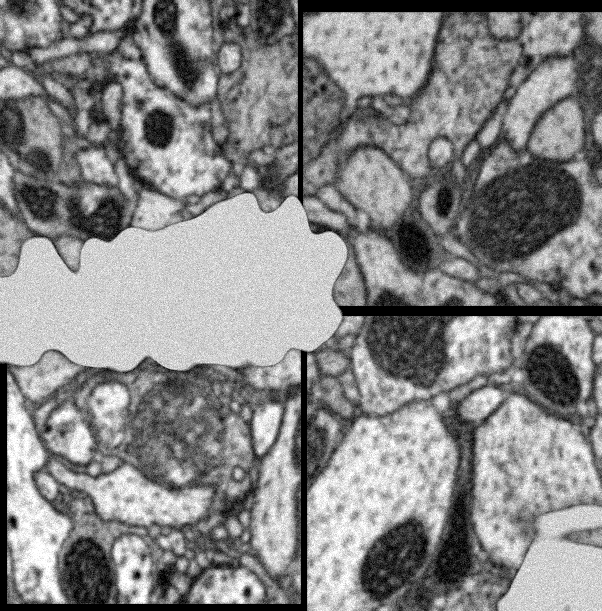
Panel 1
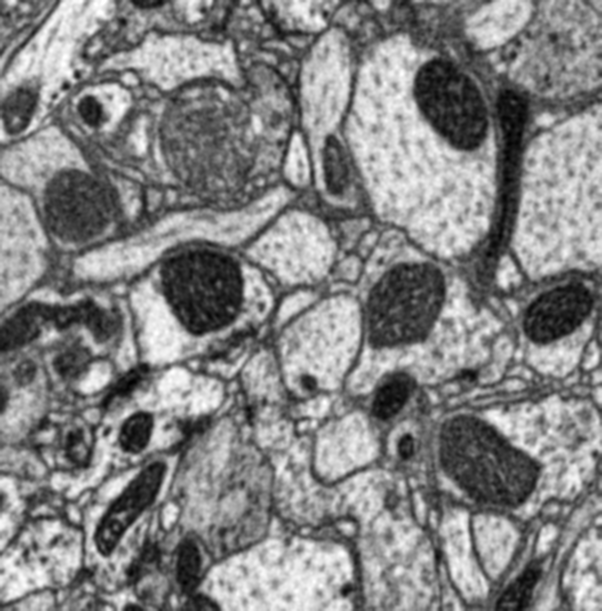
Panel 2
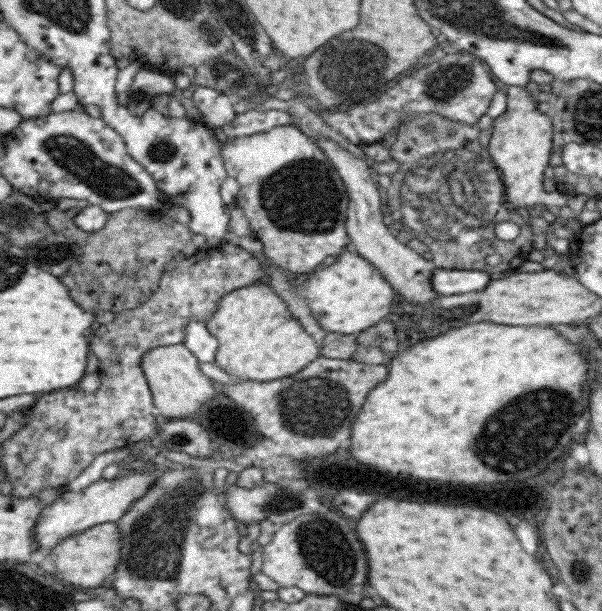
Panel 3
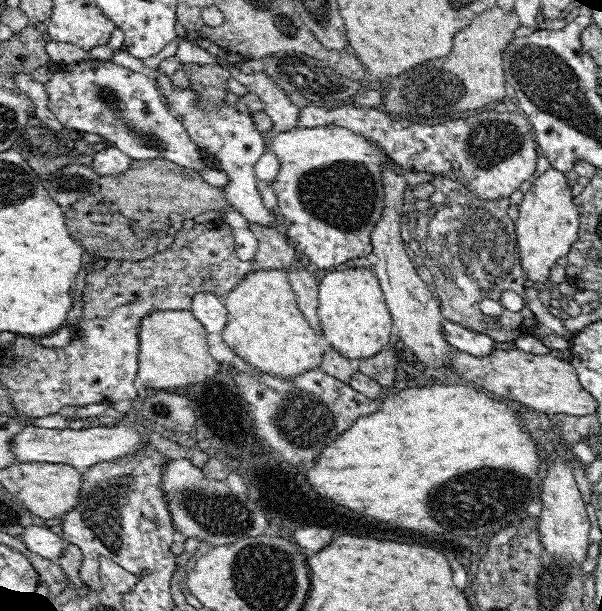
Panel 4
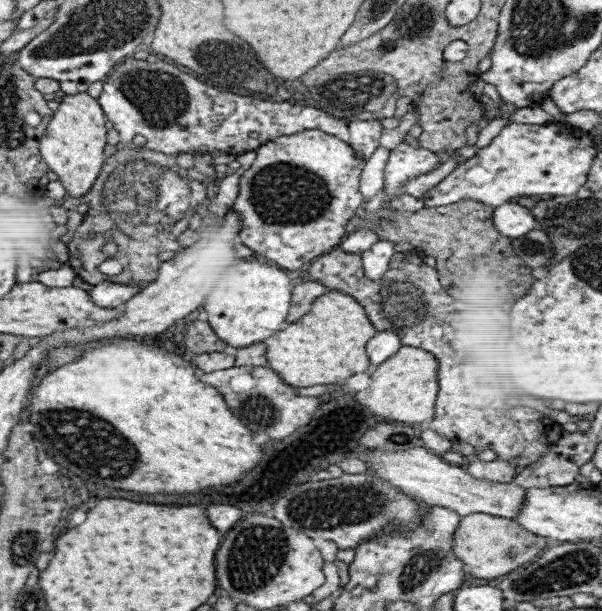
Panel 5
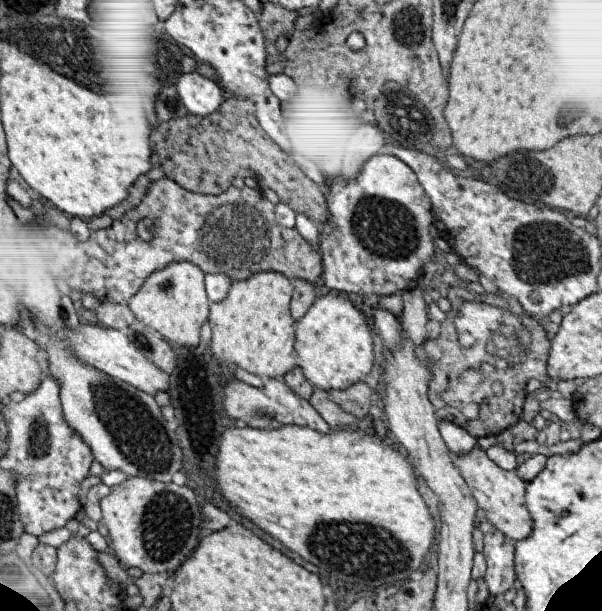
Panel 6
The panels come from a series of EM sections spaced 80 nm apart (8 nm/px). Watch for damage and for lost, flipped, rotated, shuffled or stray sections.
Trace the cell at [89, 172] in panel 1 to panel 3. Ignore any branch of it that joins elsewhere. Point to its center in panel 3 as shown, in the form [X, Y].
[217, 110]

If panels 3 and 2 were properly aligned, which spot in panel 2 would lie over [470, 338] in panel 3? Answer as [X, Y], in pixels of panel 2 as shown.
[363, 146]

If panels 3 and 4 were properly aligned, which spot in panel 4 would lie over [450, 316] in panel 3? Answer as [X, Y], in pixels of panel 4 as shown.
[442, 368]

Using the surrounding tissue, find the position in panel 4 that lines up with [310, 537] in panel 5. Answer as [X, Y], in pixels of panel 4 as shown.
[217, 546]

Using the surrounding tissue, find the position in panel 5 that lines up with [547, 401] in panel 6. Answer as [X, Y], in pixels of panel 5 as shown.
[61, 209]

